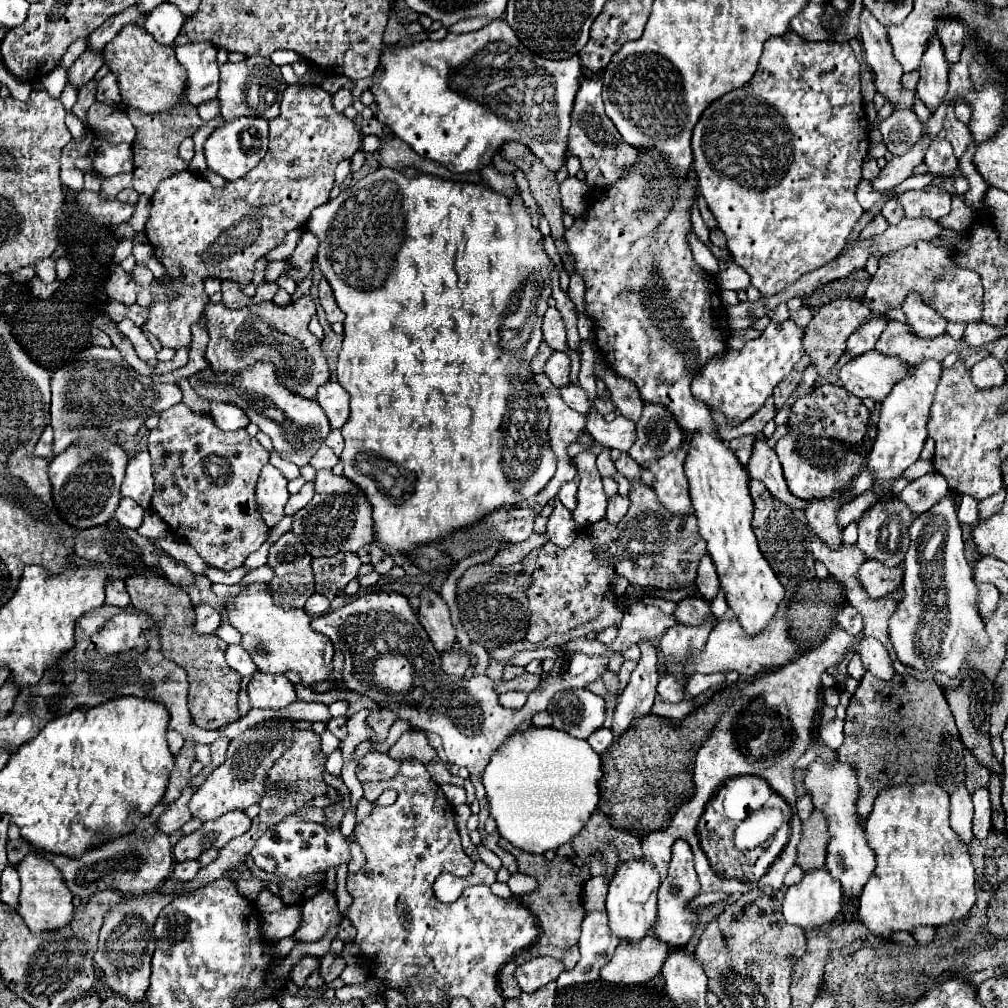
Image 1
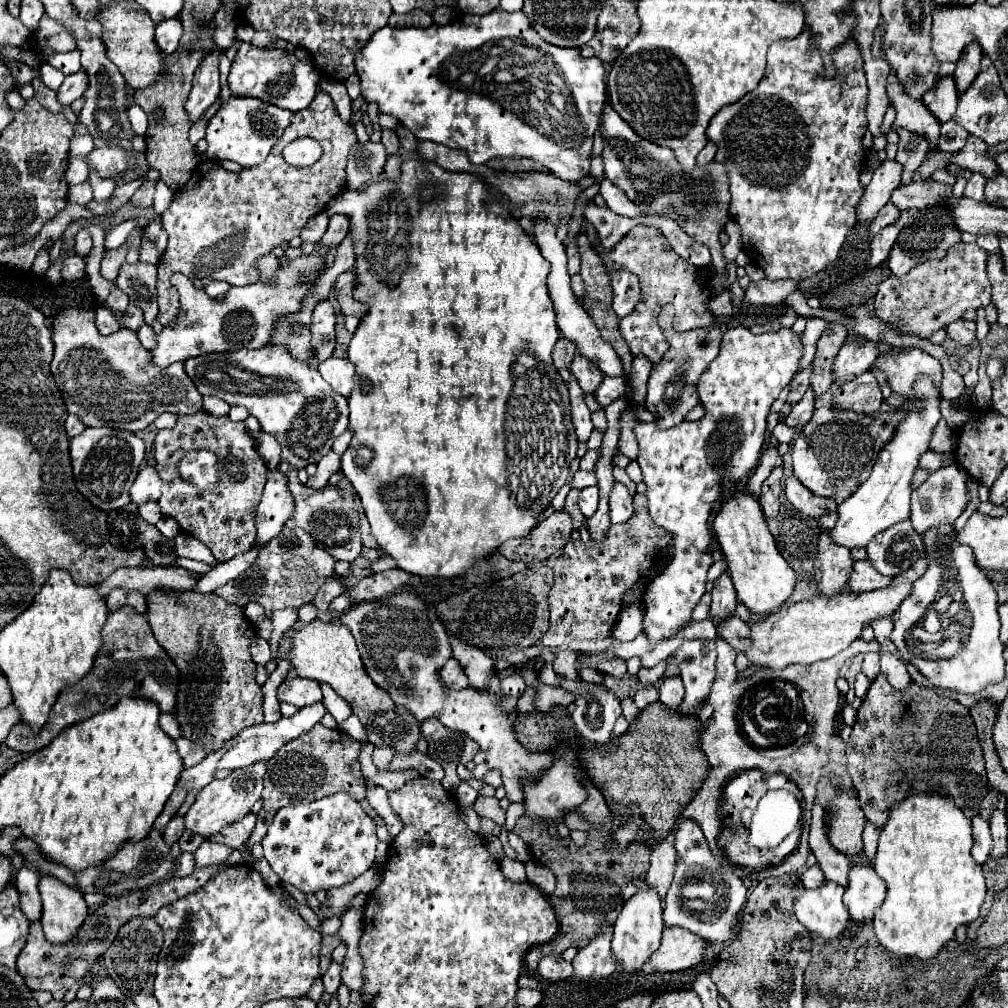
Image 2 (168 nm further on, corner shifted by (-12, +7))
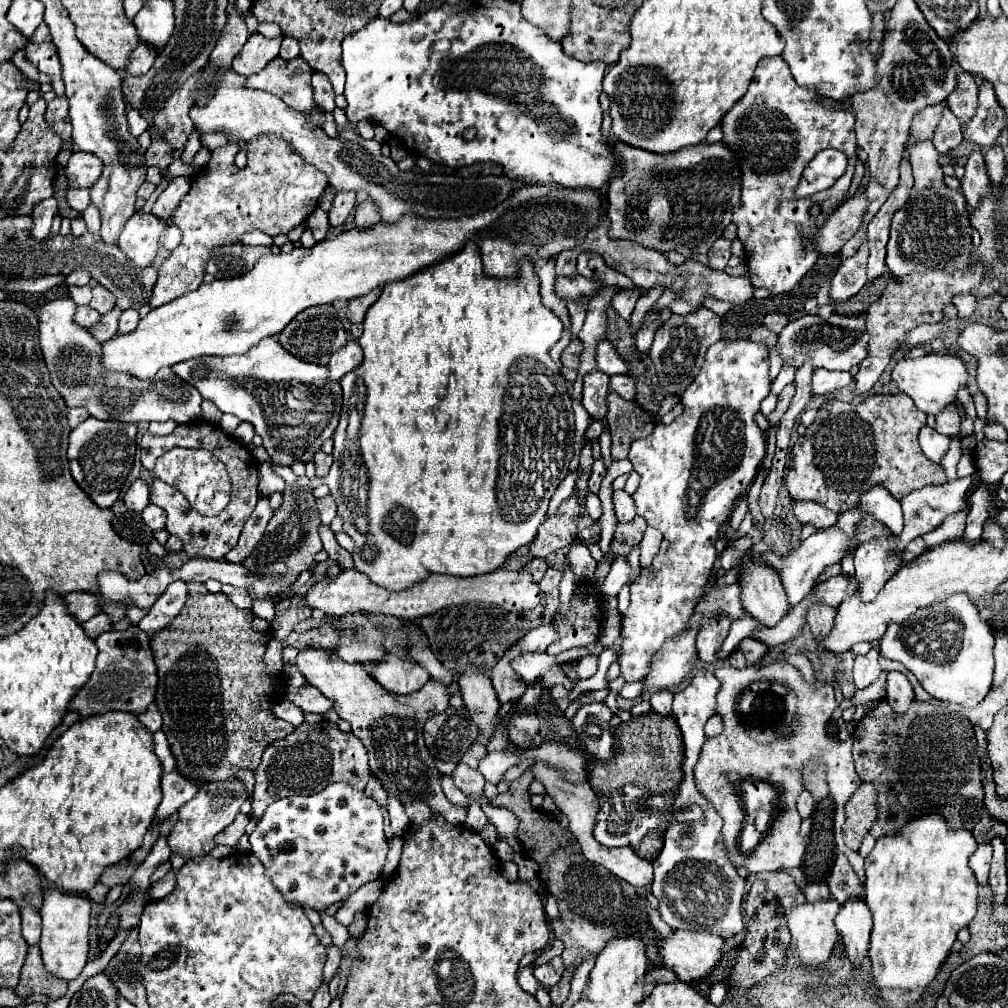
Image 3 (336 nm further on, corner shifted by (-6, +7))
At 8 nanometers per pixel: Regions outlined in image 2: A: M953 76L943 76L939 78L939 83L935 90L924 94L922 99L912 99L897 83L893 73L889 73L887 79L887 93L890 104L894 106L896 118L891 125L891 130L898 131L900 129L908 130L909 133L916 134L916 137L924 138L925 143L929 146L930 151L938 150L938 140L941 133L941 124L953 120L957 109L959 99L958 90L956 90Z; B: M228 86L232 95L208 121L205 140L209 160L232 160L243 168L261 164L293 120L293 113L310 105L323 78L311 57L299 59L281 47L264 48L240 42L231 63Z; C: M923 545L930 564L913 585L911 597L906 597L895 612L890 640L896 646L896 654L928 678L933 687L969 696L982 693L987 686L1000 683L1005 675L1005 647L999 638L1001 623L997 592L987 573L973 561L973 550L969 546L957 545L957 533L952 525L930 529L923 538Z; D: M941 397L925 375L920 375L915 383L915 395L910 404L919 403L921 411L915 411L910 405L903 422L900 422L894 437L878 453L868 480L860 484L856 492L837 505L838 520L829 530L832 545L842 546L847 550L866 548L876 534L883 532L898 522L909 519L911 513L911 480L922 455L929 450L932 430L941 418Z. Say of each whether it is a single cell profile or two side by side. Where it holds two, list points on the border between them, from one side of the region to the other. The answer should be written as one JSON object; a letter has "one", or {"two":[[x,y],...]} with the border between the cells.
{"A":{"two":[[922,99],[923,106],[940,124]]},"B":{"two":[[232,95],[257,97],[260,100],[274,103],[293,112]]},"C":"one","D":"one"}

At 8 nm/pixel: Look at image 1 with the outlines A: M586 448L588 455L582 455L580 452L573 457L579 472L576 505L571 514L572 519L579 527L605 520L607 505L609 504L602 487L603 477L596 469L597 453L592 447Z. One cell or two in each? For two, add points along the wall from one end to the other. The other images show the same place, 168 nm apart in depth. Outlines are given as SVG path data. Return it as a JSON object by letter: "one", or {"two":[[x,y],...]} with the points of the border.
{"A":"one"}

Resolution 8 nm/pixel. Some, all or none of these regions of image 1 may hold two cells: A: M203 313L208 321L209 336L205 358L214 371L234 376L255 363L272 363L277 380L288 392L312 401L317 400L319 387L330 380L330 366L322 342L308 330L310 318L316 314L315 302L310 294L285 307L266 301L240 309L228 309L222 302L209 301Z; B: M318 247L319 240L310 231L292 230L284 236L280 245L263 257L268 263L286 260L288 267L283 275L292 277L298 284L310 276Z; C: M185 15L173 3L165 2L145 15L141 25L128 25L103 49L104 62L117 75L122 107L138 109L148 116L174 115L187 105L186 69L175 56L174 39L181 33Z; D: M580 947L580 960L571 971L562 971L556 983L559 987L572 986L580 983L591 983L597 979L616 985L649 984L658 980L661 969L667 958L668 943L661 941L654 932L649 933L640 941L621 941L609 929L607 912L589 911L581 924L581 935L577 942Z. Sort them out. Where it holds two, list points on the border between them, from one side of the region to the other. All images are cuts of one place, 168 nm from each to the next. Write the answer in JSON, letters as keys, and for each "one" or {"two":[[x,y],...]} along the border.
{"A":"one","B":{"two":[[303,229],[292,252],[284,259]]},"C":{"two":[[143,24],[142,26],[158,43],[171,46]]},"D":{"two":[[621,941],[615,947],[611,958],[598,971],[599,978]]}}

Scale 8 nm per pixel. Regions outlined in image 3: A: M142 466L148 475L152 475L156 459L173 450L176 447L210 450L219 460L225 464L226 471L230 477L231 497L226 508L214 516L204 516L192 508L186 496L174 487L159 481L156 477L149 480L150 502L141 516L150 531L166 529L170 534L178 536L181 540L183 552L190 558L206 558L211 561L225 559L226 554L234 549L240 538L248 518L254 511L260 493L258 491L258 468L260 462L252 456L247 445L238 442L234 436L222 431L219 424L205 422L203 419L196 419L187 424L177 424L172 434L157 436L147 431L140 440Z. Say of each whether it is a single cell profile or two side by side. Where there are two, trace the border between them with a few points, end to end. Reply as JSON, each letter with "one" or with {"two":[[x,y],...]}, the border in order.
{"A":{"two":[[151,503],[165,511],[165,527]]}}

